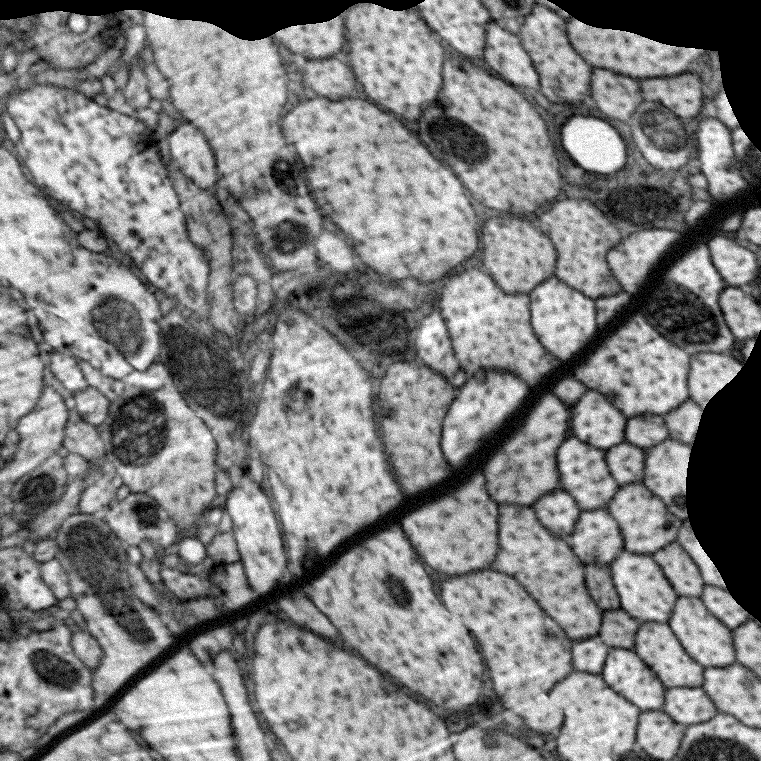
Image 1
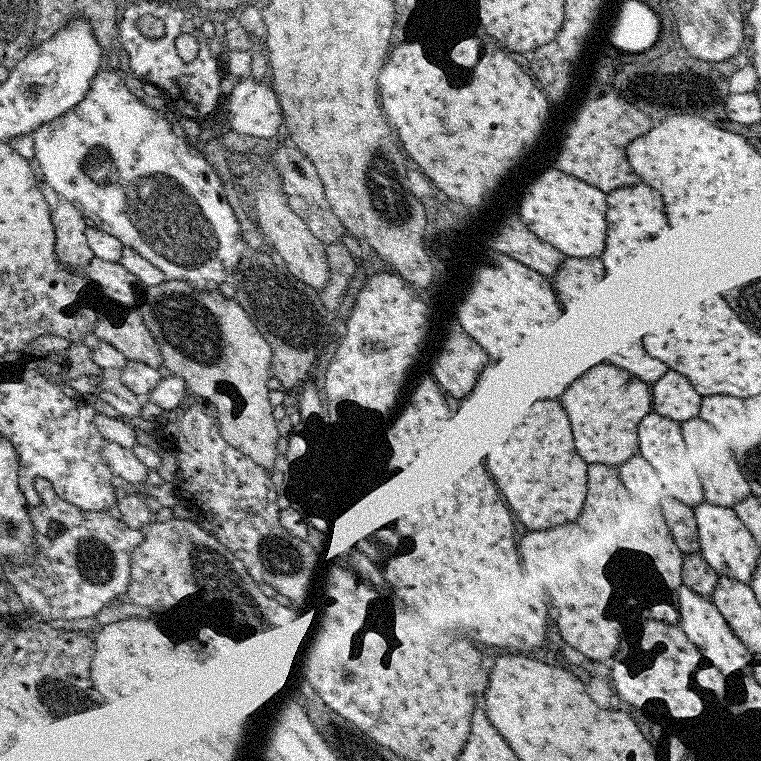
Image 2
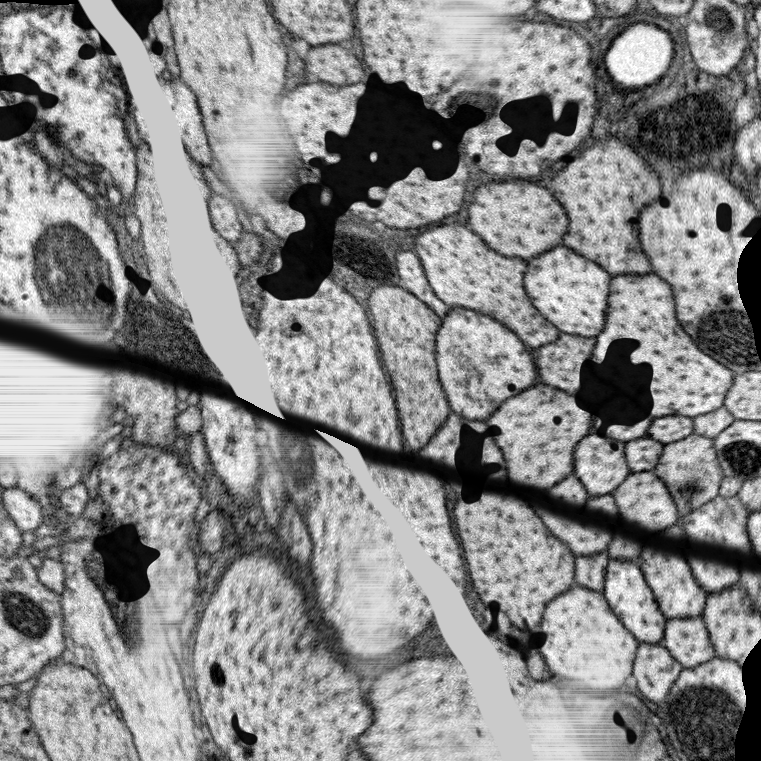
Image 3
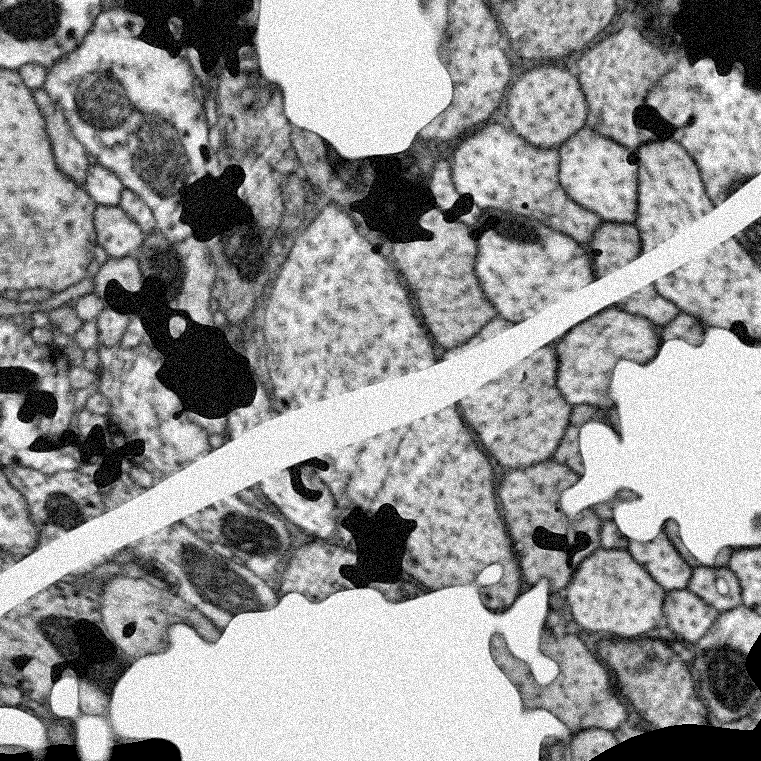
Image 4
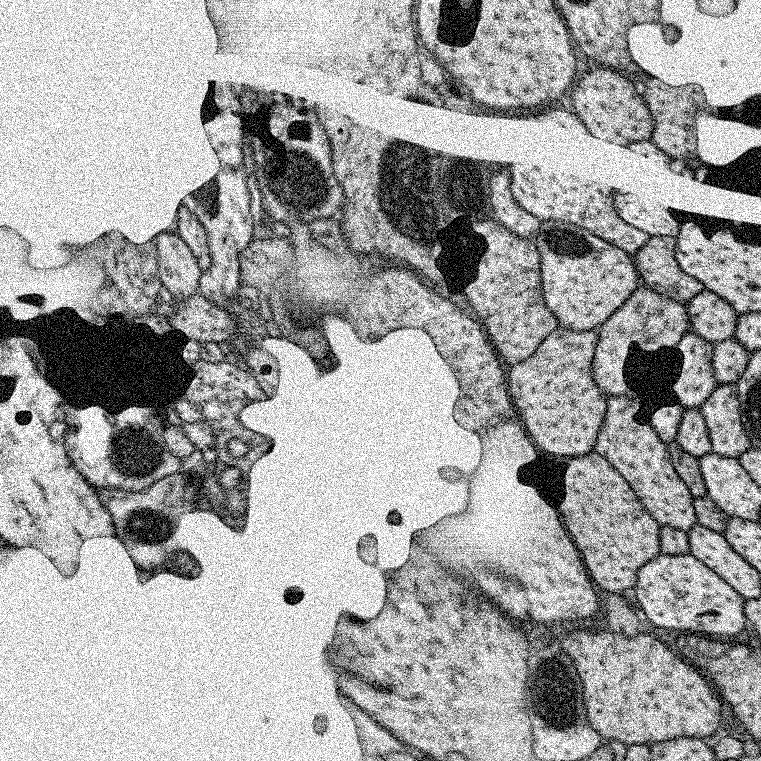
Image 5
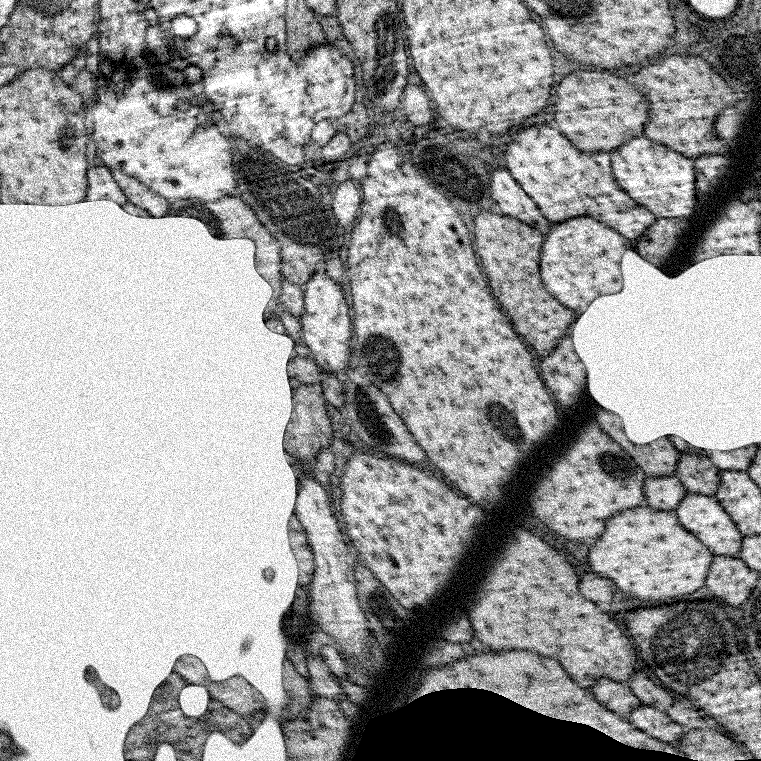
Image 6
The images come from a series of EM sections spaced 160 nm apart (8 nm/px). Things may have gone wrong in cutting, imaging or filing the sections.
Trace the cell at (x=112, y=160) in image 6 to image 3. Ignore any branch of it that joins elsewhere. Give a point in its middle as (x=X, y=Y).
(x=10, y=216)

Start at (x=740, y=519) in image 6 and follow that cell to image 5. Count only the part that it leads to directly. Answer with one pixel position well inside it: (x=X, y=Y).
(x=749, y=540)

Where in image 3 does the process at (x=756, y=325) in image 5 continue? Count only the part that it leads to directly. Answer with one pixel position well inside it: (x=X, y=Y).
(x=670, y=430)

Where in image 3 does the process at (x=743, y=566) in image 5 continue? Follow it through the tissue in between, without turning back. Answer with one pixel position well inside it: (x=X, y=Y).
(x=624, y=590)

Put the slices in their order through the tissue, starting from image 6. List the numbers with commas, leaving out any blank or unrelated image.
6, 1, 3, 2, 4, 5

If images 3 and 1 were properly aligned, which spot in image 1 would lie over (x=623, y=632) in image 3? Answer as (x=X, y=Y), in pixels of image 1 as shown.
(x=625, y=703)

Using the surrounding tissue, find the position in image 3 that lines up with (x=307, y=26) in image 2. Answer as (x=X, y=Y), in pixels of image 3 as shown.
(x=205, y=57)

